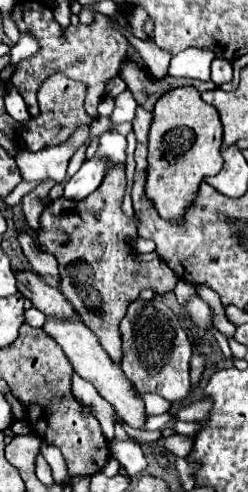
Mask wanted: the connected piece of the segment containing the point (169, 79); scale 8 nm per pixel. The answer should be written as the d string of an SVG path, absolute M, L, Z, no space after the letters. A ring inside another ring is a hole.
M129 58L123 60L123 66L121 66L121 74L119 76L125 80L127 88L135 94L135 100L139 102L139 106L143 106L149 112L153 110L157 98L163 92L169 92L173 88L193 86L199 92L207 92L207 90L213 90L215 88L213 82L187 80L187 78L175 78L175 76L165 76L163 80L153 80L141 66L137 66L135 62L131 62Z

